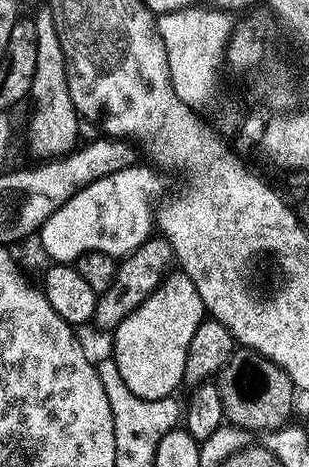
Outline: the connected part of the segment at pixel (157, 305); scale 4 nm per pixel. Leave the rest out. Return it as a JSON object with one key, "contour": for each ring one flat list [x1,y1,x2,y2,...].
{"contour":[[172,271,135,311,126,315,126,319,122,319,120,326,114,330,113,337,116,338,112,341,110,357,116,361,123,382,134,395,144,400,162,400,164,397,173,396,176,393,175,389,180,384,185,384,187,348,205,317,206,310,202,303,202,295,198,295,198,287,190,283,186,274]]}

